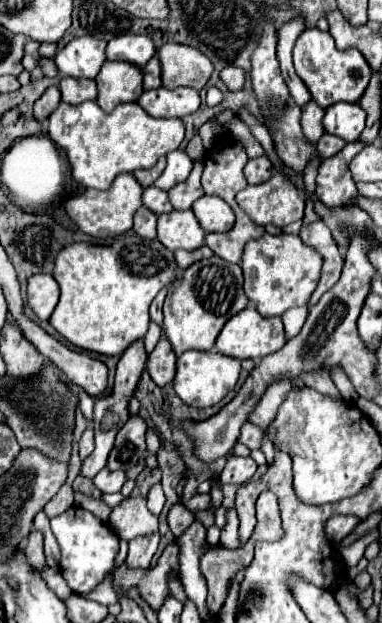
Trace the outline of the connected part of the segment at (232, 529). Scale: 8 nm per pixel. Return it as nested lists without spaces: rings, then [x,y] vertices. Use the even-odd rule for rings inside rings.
[[[227,508],[227,524],[221,528],[221,544],[225,544],[225,548],[237,548],[239,540],[237,540],[237,528],[239,528],[239,520],[237,520],[237,512],[233,508]]]

